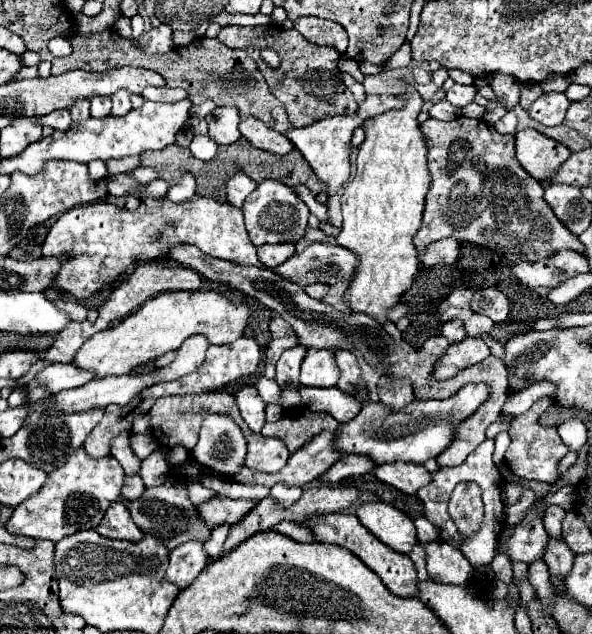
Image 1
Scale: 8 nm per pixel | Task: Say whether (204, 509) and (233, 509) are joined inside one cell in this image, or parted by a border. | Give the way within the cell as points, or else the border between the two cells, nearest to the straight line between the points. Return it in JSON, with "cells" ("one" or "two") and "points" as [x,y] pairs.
{"cells":"one","points":[[219,505]]}

